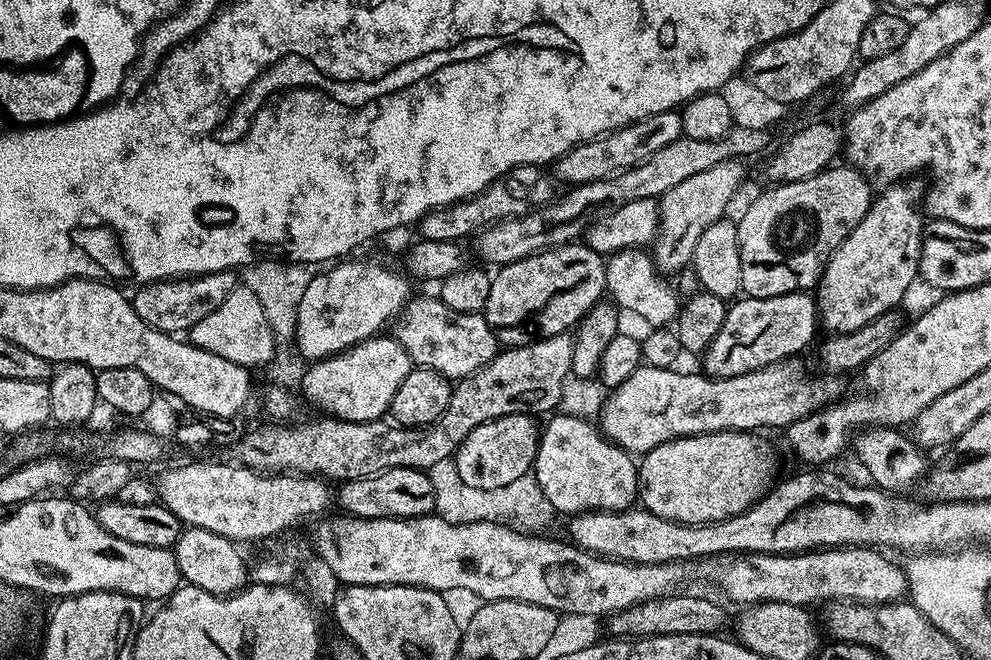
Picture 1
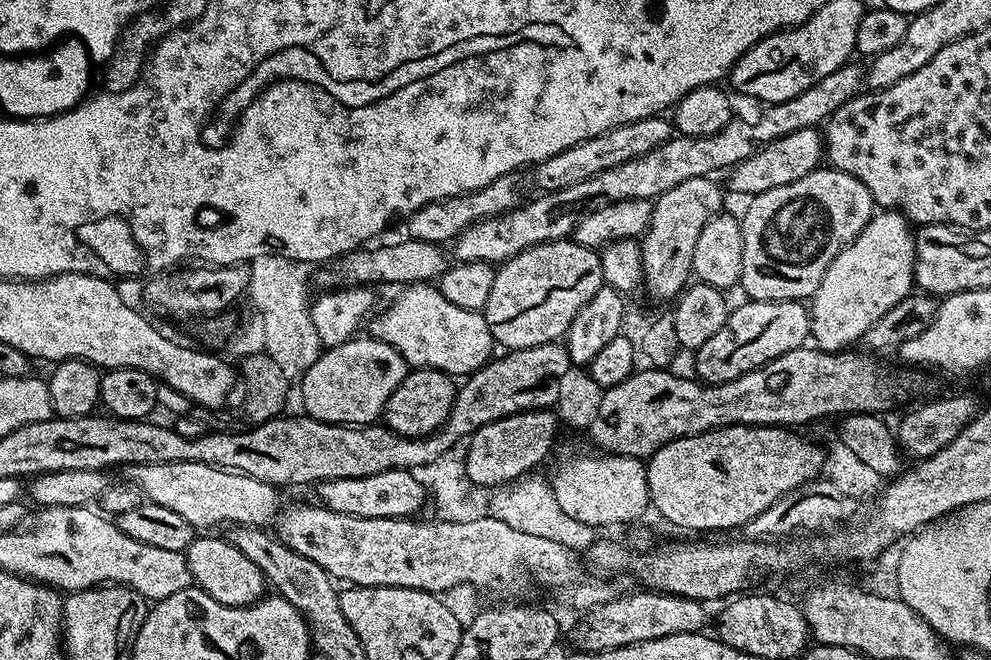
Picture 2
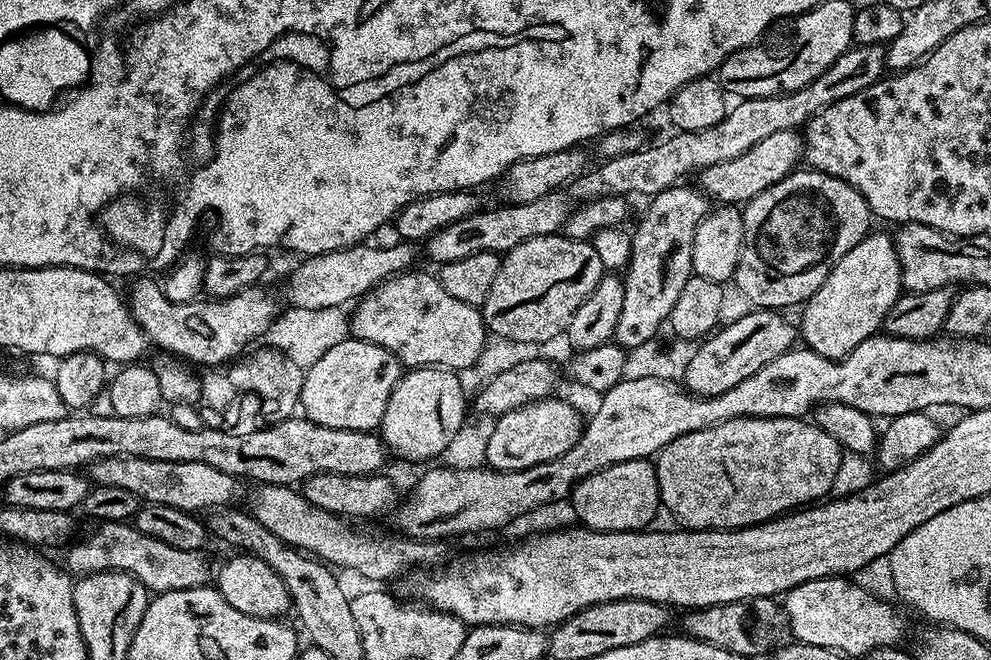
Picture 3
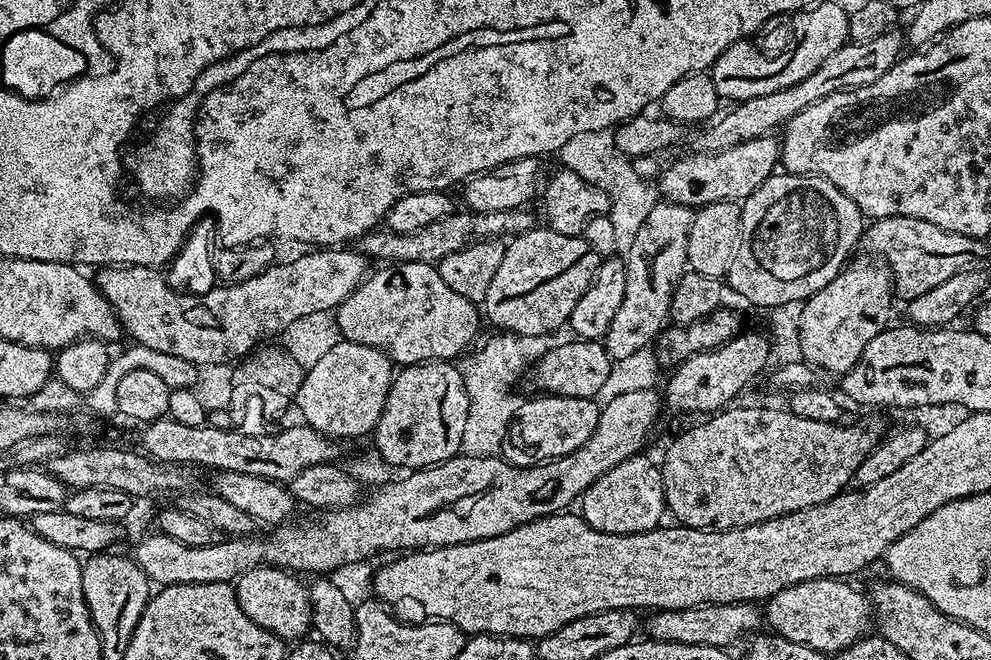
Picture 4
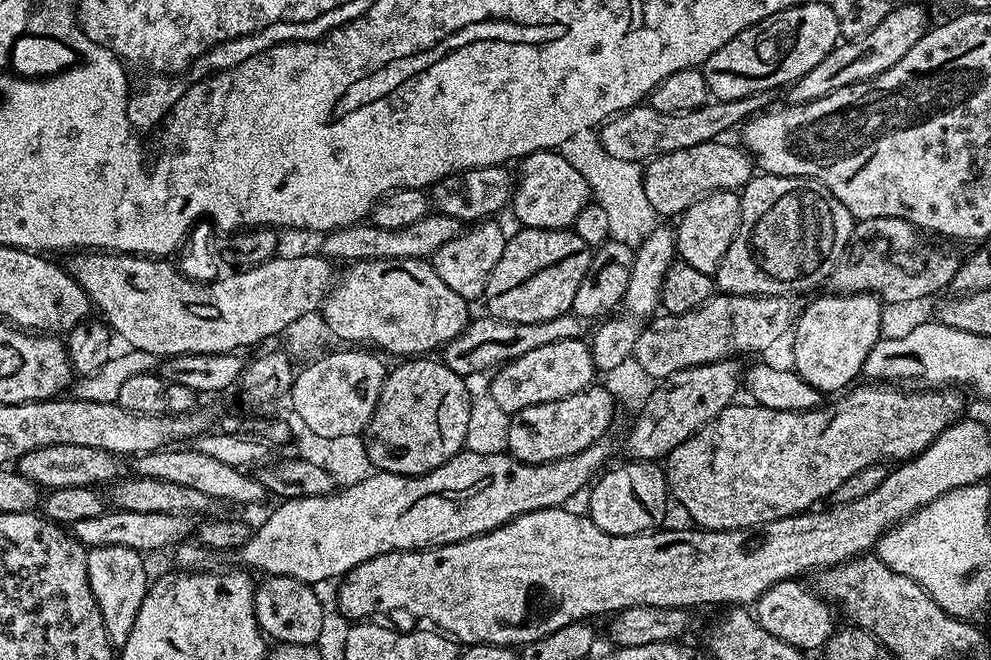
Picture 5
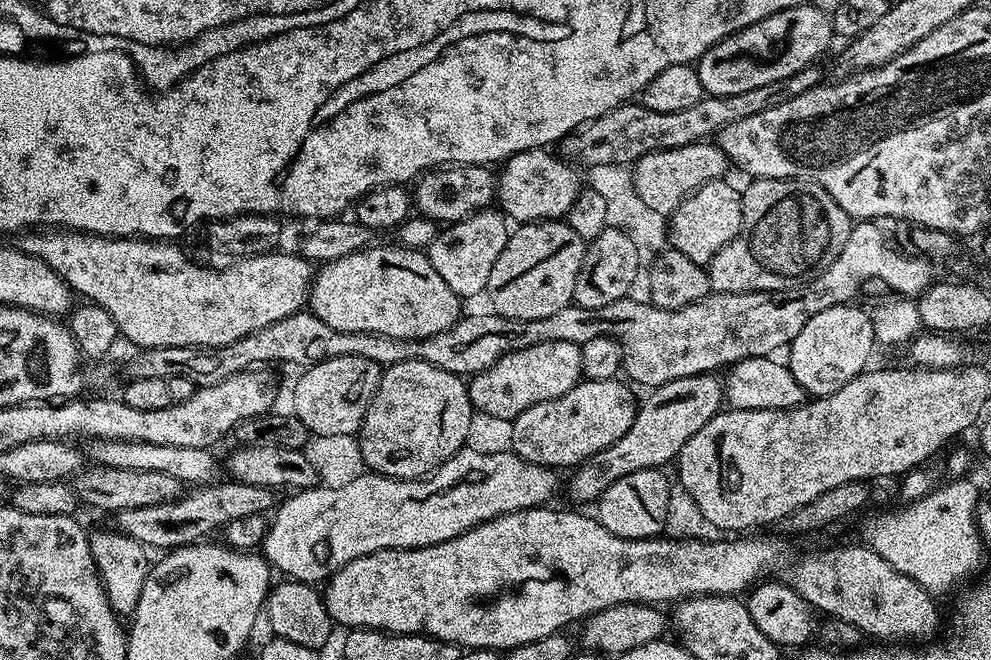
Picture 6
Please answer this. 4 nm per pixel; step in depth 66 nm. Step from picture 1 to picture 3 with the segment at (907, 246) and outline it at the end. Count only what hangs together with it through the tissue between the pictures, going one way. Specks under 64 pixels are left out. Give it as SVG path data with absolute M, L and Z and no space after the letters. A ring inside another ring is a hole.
M869 231L858 246L830 270L826 282L803 305L798 332L803 343L822 358L840 360L866 338L881 331L888 311L902 294L902 269L896 253L896 242L884 232Z

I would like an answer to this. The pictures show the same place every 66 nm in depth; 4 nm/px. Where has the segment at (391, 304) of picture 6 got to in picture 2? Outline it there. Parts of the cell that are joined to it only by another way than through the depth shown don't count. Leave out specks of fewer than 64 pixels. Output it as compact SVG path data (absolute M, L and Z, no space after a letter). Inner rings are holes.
M431 283L410 284L401 292L404 293L385 312L377 311L371 317L371 339L394 346L413 369L439 368L453 378L467 378L493 359L494 341L483 311L454 306L454 302L442 298L439 287Z

